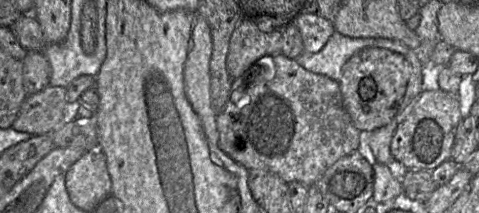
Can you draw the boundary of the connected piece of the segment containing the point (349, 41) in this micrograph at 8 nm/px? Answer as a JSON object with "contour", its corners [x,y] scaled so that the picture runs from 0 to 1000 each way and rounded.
{"contour":[[[699,146],[678,216],[662,249],[633,239],[616,282],[624,305],[653,343],[678,352],[708,380],[722,286],[762,225],[802,225],[835,254],[858,230],[829,188],[808,178],[733,178]]]}

